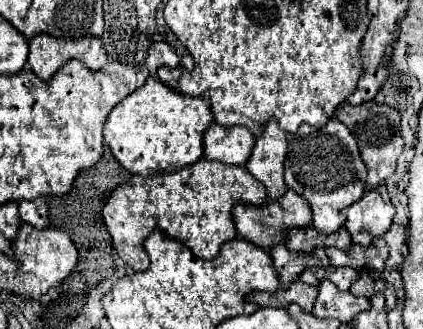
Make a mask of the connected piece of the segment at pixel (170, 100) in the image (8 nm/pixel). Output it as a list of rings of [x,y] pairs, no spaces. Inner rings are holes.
[[[148,78],[142,88],[124,98],[104,124],[104,140],[114,158],[132,174],[150,176],[176,172],[202,158],[204,132],[212,126],[214,118],[208,100],[182,96],[164,86],[158,78]]]

